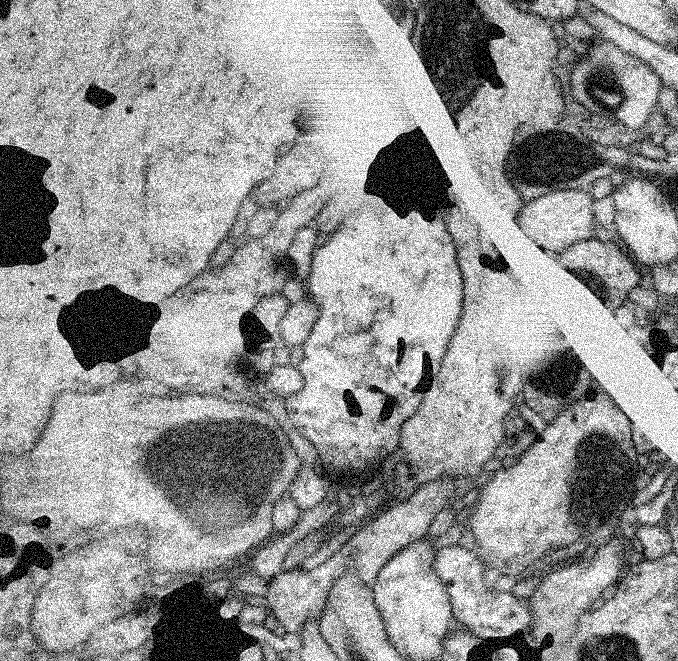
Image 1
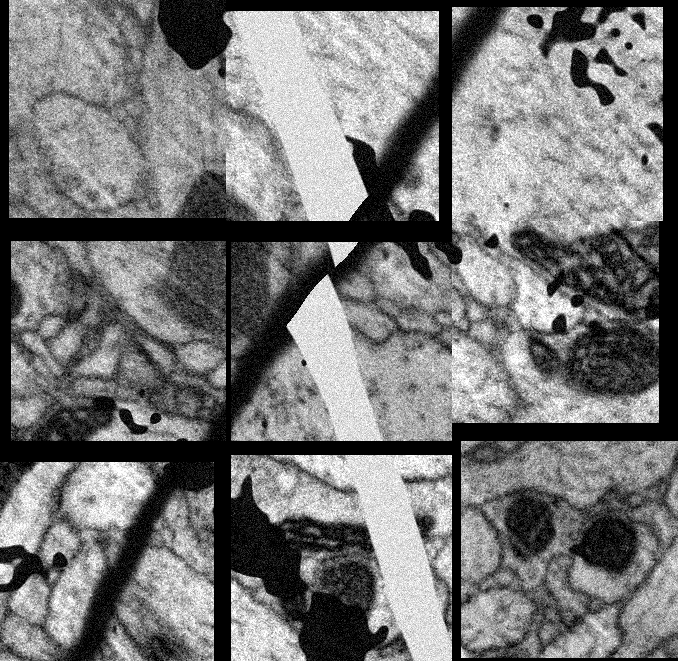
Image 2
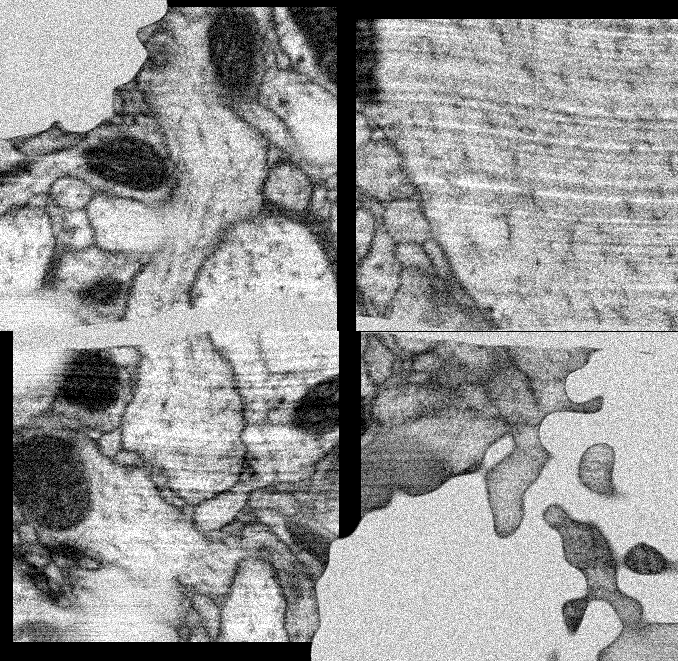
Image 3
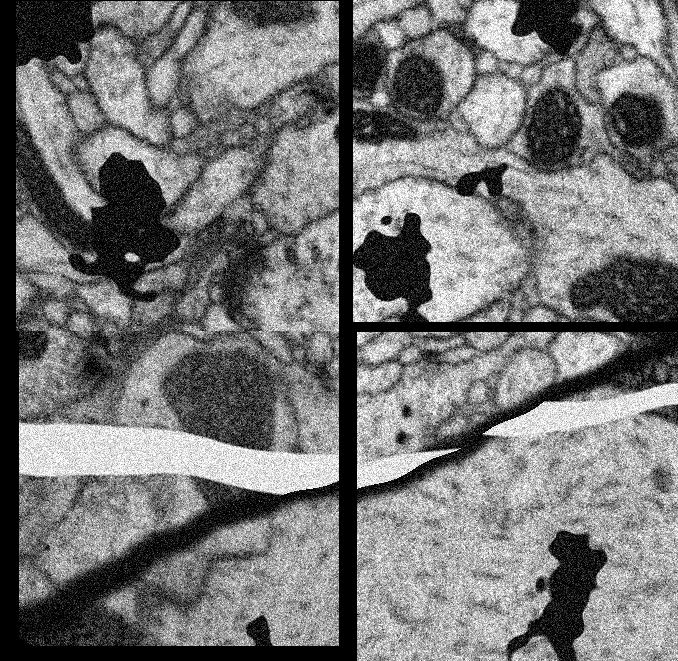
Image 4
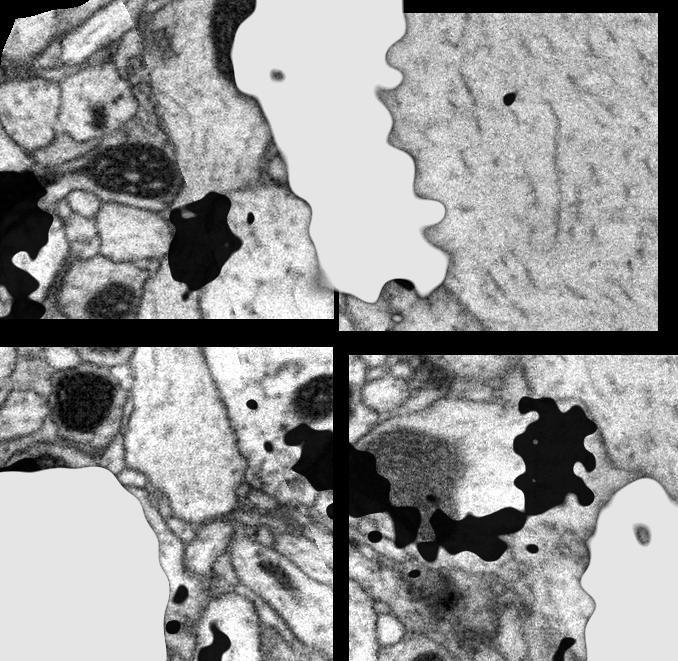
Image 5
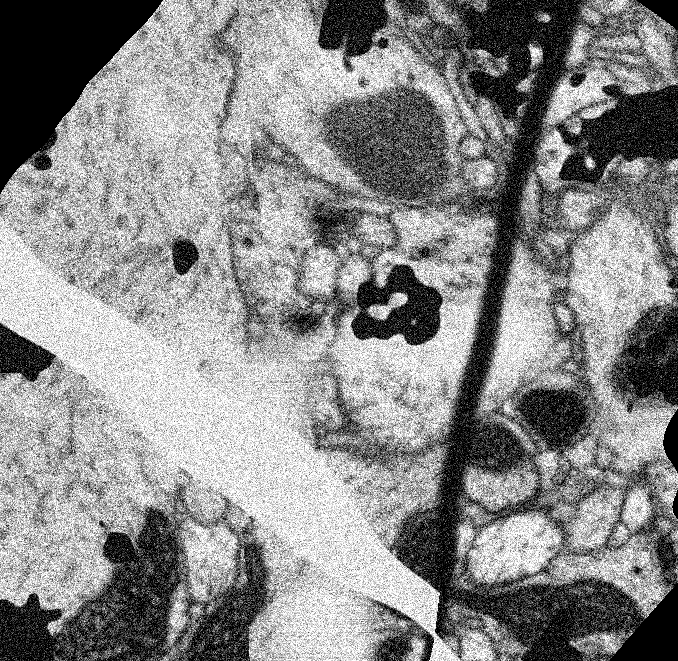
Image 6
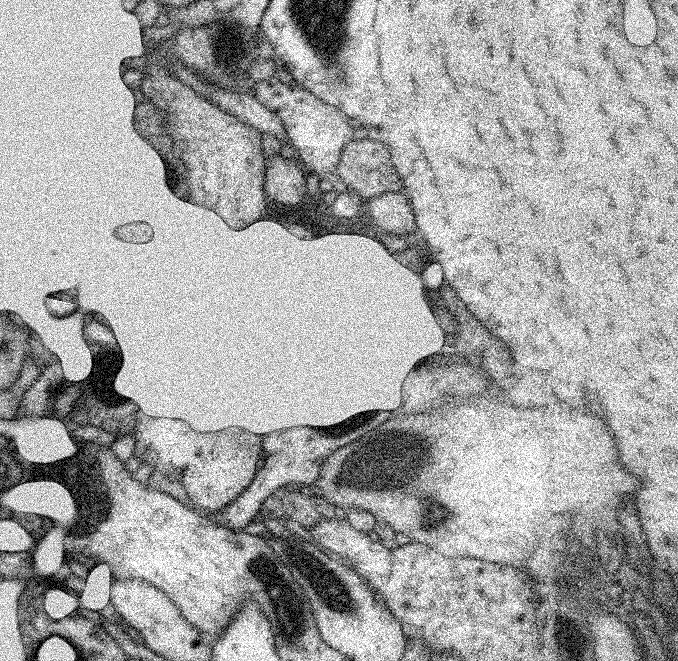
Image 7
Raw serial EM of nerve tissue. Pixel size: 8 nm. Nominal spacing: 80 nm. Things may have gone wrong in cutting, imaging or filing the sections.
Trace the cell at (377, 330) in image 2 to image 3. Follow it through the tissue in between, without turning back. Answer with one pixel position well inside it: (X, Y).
(379, 362)

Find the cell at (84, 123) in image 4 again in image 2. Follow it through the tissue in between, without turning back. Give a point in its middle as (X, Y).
(61, 541)

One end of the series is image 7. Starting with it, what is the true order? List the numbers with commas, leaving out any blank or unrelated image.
7, 3, 5, 6, 1, 4, 2

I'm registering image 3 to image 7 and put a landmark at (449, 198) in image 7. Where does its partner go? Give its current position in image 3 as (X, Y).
(468, 206)

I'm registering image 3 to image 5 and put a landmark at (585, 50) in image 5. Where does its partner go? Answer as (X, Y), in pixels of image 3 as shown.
(614, 68)

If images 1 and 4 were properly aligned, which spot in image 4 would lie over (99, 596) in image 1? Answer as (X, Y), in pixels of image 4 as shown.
(94, 526)

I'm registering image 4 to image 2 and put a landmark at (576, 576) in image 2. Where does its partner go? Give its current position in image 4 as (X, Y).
(610, 78)

